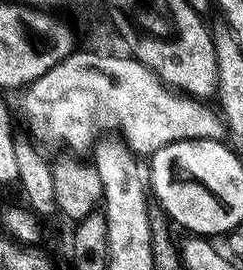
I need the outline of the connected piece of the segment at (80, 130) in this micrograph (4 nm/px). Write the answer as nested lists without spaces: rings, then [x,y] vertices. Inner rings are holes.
[[[75,50],[64,60],[50,68],[40,79],[27,86],[24,97],[24,115],[28,125],[27,132],[37,141],[60,141],[82,151],[91,144],[90,121],[94,113],[110,115],[118,125],[119,134],[126,144],[140,157],[149,157],[168,143],[188,139],[208,139],[220,141],[225,138],[225,122],[221,116],[201,98],[190,97],[166,86],[148,67],[129,55],[116,57],[113,53]]]

